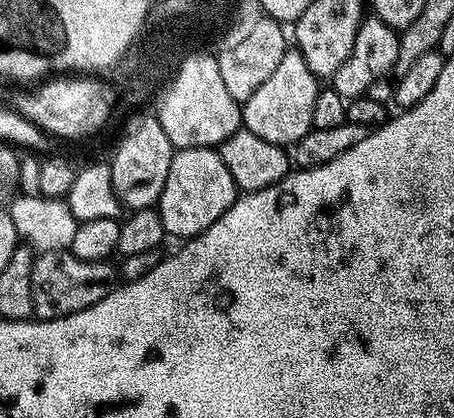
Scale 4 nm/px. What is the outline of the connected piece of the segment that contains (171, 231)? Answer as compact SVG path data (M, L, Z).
M215 148L175 150L170 159L170 175L158 202L160 218L169 238L191 239L210 228L235 203L238 190L226 163L222 163Z

